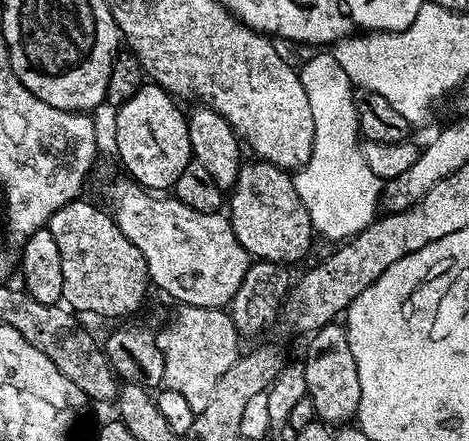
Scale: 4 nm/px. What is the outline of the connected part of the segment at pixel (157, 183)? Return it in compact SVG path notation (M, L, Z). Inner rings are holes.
M143 84L127 103L120 106L114 114L114 146L118 149L118 158L127 175L140 186L151 192L166 192L180 180L180 172L188 168L192 160L189 142L189 124L187 115L178 107L173 94L153 84Z

